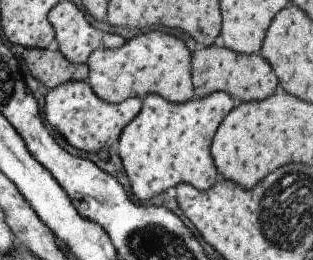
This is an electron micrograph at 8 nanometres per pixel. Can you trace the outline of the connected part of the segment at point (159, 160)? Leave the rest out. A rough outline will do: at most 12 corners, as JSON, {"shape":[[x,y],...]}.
{"shape":[[144,96],[115,142],[132,196],[219,174],[210,144],[236,107]]}

